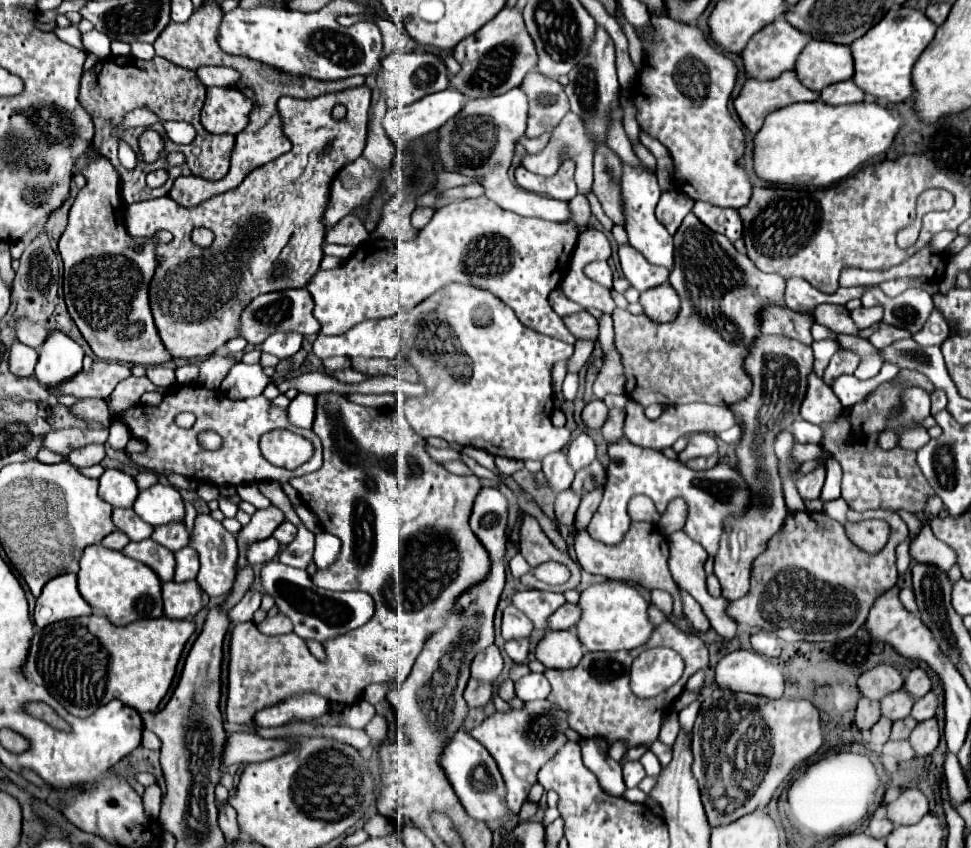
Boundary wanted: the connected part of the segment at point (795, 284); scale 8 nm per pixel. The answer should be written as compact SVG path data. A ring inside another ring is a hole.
M789 278L787 290L785 290L785 300L791 310L807 312L807 310L815 308L817 304L847 304L851 298L861 298L863 292L865 292L865 286L839 288L835 294L823 294L803 278Z

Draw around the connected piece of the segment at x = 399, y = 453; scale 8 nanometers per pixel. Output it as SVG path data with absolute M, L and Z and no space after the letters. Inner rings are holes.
M335 392L317 394L313 432L317 432L323 442L323 466L313 474L293 478L289 484L299 492L301 502L317 514L319 526L325 532L339 536L343 548L339 560L331 568L317 570L313 582L327 590L367 592L375 600L375 614L365 626L329 640L325 644L325 662L319 662L305 642L293 640L293 634L267 636L261 634L253 622L237 624L229 640L225 706L225 718L229 722L253 722L255 712L301 692L317 692L329 696L331 702L353 704L369 684L389 680L405 682L425 638L441 626L441 618L451 610L453 600L489 574L489 556L469 528L469 512L477 492L481 492L481 478L447 472L425 452L425 440L407 424L403 424L401 444L395 422L395 412L387 414L377 408L353 404Z

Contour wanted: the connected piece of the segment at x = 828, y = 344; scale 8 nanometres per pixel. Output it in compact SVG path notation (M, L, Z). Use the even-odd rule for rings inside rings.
M829 338L829 340L814 341L811 348L814 355L813 370L817 372L817 376L823 376L823 370L827 368L833 352L837 352L839 344Z

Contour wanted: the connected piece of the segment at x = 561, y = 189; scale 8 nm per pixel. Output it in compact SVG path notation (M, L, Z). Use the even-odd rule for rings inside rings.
M565 160L557 172L557 176L545 178L545 176L535 176L533 172L525 170L523 166L519 166L515 170L515 180L521 188L541 194L541 196L549 196L549 198L557 198L557 200L571 200L577 196L577 188L575 188L575 162L573 160Z

